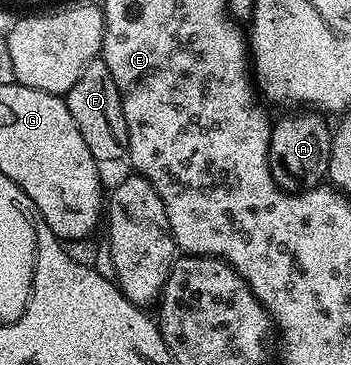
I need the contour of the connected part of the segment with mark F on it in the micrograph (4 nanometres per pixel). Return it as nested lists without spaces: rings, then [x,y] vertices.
[[[97,57],[82,69],[82,77],[74,81],[68,91],[66,102],[70,109],[70,117],[74,117],[74,125],[78,125],[78,133],[82,133],[82,141],[86,141],[86,149],[96,158],[97,164],[112,163],[115,159],[124,159],[128,154],[128,130],[126,117],[122,113],[122,101],[118,93],[118,85],[114,85],[114,77],[110,77],[110,69],[106,69],[104,60]]]

